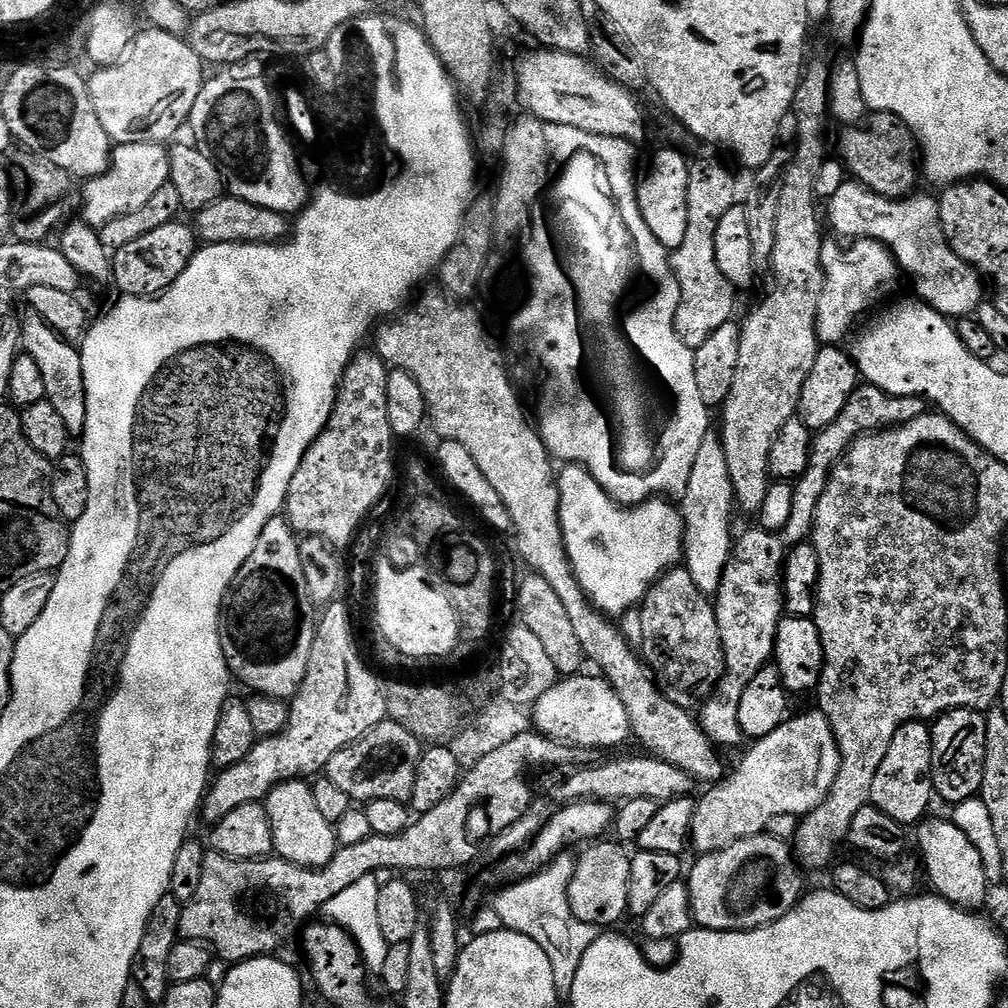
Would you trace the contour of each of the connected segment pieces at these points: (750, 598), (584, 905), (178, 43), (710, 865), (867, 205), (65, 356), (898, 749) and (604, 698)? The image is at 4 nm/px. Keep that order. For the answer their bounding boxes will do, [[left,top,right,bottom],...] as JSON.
[[698,382,930,748],[568,842,632,930],[86,27,206,145],[686,834,805,932],[826,182,985,318],[19,310,86,437],[870,722,934,826],[531,674,632,750]]

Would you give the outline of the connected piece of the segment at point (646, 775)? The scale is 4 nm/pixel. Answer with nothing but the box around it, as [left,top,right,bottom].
[552,754,694,804]

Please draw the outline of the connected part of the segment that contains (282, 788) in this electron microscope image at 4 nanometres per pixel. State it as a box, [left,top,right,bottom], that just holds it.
[266,780,338,868]

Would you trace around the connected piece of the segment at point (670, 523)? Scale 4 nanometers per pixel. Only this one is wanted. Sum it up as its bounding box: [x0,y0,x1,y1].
[556,464,684,586]

